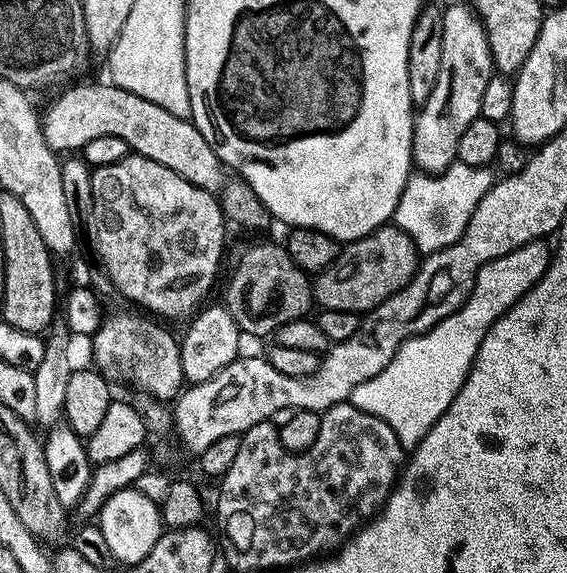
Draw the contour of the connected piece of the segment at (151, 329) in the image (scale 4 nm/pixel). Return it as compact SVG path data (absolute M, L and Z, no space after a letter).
M135 312L112 313L109 317L107 314L101 320L98 331L90 337L95 368L105 375L129 381L134 388L149 393L157 402L171 402L180 396L186 385L177 334L163 329L159 320L143 312Z

